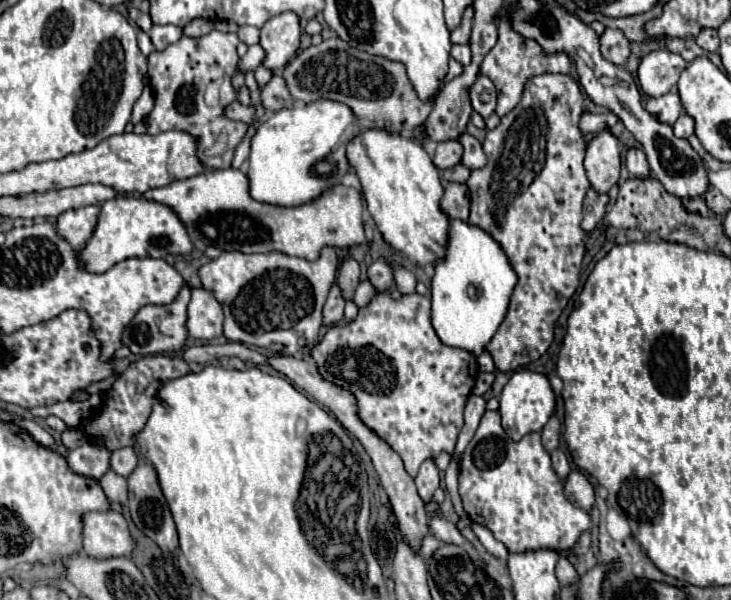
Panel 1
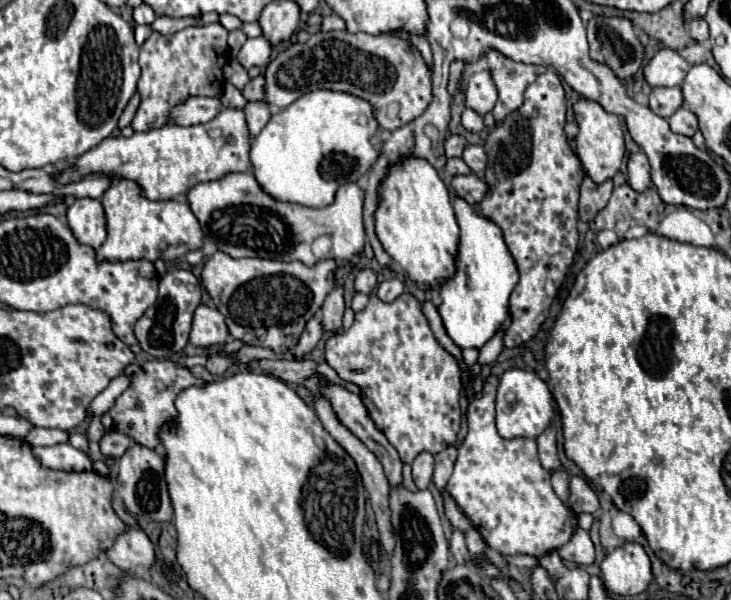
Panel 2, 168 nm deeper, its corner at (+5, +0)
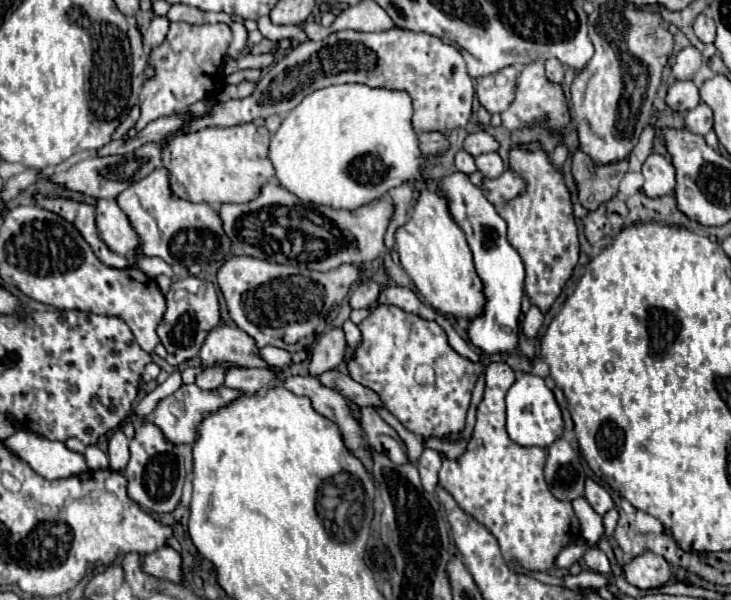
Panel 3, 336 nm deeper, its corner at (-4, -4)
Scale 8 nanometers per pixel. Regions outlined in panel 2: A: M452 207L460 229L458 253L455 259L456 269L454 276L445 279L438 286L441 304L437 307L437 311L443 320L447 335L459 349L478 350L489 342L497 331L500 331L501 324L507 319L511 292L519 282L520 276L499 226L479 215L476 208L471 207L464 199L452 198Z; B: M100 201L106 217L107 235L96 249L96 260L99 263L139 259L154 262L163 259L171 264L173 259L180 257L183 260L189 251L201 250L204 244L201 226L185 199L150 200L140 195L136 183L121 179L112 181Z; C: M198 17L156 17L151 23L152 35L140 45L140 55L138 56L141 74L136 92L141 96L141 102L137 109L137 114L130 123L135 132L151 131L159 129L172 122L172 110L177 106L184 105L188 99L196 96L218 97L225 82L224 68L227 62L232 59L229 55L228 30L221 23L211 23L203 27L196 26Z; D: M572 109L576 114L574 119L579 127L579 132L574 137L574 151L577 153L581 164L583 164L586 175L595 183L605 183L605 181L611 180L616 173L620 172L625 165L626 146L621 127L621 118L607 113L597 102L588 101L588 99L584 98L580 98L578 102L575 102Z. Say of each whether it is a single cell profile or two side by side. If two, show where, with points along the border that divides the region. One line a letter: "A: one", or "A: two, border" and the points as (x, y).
A: one
B: one
C: two, border (195, 26), (187, 26), (168, 35), (154, 32)
D: one

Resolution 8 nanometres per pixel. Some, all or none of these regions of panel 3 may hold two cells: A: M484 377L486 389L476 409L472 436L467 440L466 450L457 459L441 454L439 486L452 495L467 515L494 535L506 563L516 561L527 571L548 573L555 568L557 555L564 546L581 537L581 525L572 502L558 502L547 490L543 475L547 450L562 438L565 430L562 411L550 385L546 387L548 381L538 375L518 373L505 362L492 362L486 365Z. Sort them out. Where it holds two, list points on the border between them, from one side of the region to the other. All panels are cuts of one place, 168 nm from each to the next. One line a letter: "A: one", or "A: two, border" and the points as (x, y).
A: two, border (518, 373), (504, 397), (504, 426), (507, 435), (523, 446), (540, 446), (546, 450)

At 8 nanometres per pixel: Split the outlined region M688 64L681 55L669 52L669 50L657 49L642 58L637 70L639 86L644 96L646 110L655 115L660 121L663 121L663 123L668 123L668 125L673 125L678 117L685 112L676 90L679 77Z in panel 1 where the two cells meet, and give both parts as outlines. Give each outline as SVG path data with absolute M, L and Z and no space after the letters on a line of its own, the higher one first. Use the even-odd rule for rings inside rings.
M657 49L645 55L637 70L644 99L676 91L679 77L688 64L681 55L669 50Z
M669 91L664 95L644 99L646 110L655 115L663 123L673 125L678 117L685 112L680 100L680 96L676 91Z

